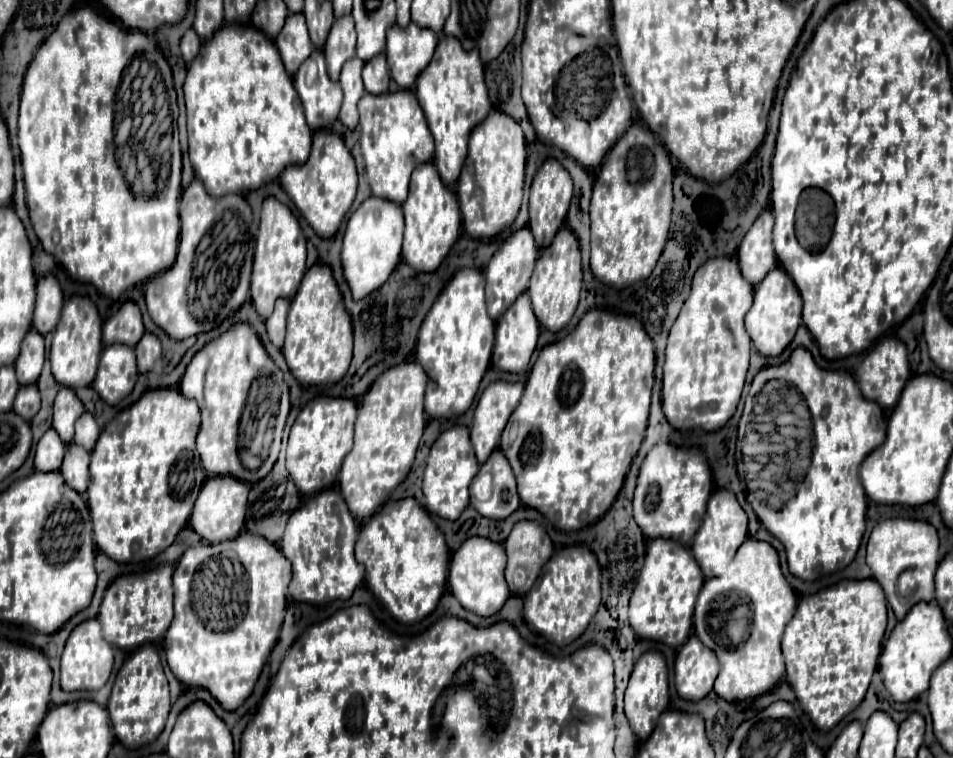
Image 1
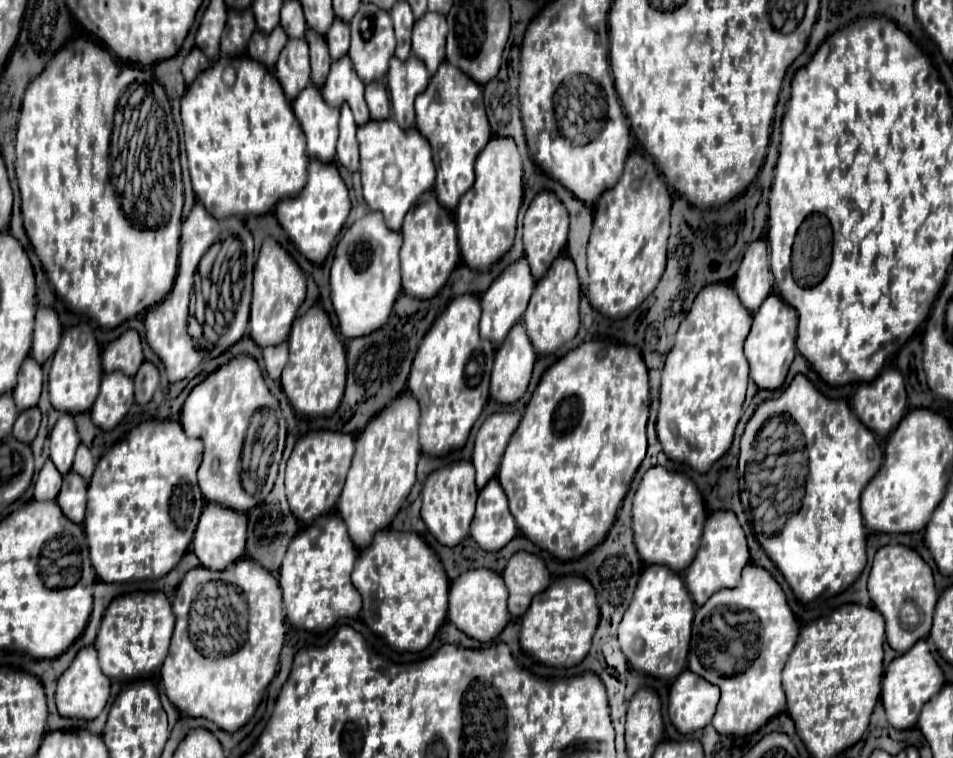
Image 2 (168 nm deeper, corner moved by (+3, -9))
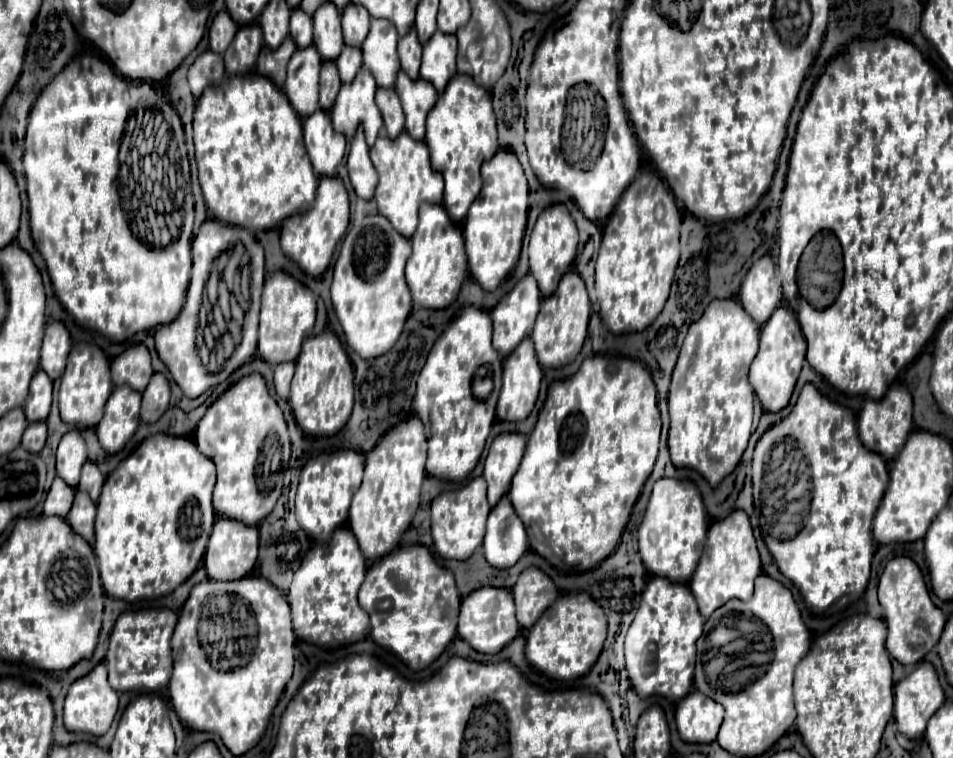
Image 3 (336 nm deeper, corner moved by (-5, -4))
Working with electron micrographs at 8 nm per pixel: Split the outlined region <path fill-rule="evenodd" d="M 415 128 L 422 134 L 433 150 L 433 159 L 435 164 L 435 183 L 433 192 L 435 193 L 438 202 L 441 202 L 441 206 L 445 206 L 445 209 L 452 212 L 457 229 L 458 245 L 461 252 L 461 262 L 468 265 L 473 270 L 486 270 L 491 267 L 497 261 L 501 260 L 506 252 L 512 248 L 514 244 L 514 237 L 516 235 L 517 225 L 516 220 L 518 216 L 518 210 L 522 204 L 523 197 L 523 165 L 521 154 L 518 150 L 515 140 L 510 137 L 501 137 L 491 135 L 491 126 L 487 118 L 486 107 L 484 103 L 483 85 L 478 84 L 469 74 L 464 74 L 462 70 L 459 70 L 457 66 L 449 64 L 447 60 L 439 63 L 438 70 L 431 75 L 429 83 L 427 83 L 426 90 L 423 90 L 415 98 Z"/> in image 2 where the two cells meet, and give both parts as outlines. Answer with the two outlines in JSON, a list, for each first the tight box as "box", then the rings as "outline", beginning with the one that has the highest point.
[{"box":[415,60,491,212],"outline":[[[447,60],[439,63],[439,68],[431,75],[426,90],[415,98],[415,128],[432,146],[435,164],[433,192],[441,206],[453,212],[459,198],[474,184],[476,157],[491,138],[483,85]]]},{"box":[452,135,523,270],"outline":[[[491,135],[474,164],[475,182],[459,198],[452,212],[457,229],[461,262],[473,270],[486,270],[512,248],[516,220],[523,197],[523,165],[515,140]]]}]

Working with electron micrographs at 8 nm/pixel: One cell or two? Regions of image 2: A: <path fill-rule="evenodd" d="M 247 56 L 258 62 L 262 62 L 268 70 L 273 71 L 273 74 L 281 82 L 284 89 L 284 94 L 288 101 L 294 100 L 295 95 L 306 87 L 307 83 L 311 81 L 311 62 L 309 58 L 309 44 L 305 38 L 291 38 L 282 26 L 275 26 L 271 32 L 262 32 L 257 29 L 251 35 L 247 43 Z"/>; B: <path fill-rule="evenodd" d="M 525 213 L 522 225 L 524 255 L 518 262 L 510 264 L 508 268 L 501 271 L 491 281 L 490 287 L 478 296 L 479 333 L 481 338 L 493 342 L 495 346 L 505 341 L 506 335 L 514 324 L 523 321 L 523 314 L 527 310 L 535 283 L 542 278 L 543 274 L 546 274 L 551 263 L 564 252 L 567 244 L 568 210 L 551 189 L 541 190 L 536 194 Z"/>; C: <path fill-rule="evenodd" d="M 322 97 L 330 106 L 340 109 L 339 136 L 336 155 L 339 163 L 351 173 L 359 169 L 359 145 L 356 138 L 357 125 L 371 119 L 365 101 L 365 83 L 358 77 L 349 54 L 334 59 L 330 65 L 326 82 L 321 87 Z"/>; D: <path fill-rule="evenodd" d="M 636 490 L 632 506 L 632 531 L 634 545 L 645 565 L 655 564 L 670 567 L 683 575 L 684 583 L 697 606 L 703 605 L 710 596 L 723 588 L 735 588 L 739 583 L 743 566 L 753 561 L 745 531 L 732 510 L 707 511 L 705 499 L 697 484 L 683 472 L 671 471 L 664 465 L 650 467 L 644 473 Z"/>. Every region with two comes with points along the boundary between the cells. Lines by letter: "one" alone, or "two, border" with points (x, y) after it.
A: two, border (289, 39), (280, 50), (272, 68), (273, 70)
B: two, border (524, 254), (531, 275), (536, 281)
C: two, border (340, 108), (341, 104), (345, 101), (349, 105), (354, 120), (358, 123)
D: two, border (708, 512), (702, 526), (699, 546), (692, 560), (682, 573)

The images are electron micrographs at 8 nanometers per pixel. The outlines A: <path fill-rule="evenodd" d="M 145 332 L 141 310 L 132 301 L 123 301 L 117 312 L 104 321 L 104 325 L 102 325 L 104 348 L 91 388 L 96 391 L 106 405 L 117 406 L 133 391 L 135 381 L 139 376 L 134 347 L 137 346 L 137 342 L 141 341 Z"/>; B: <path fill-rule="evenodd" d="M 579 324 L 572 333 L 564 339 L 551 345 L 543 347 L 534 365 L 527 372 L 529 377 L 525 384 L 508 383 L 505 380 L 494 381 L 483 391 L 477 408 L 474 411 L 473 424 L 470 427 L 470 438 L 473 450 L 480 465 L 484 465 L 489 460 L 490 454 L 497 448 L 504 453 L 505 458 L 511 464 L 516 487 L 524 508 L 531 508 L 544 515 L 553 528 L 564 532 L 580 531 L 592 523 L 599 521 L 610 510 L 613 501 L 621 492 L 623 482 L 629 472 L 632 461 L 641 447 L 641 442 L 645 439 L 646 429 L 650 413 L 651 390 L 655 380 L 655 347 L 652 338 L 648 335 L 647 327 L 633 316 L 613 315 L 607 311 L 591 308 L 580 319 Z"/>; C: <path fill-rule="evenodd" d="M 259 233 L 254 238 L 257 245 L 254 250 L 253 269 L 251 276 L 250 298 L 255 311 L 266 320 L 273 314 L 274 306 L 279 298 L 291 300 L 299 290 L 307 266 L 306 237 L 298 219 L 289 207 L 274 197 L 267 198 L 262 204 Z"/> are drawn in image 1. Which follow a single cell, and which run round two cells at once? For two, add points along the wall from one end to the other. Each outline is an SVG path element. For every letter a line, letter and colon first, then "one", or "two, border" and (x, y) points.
A: two, border (104, 346), (118, 343), (127, 344), (133, 348)
B: two, border (524, 384), (518, 405), (504, 426), (498, 447)
C: one

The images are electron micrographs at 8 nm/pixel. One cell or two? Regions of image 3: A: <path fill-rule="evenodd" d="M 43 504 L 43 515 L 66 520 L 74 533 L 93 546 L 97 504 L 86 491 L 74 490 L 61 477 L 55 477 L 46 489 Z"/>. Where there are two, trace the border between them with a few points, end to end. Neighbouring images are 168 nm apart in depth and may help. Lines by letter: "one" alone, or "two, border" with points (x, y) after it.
A: two, border (76, 490), (71, 505), (65, 519)

